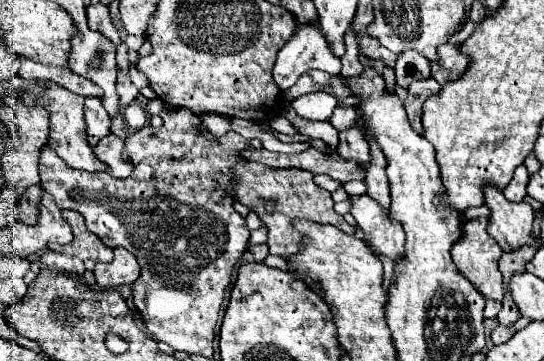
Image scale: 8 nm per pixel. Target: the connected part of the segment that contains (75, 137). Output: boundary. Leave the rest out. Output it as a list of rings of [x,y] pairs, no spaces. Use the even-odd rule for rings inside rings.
[[[43,81],[45,89],[41,93],[29,93],[21,91],[21,97],[25,99],[25,105],[41,105],[49,113],[49,147],[55,149],[55,153],[69,165],[85,171],[107,171],[107,167],[95,159],[93,147],[89,147],[89,141],[85,139],[85,119],[83,119],[83,97],[75,95],[63,87],[59,87],[53,81]]]

